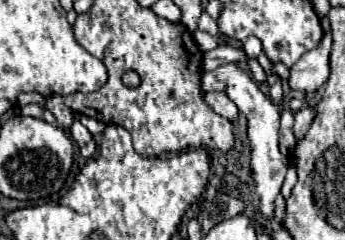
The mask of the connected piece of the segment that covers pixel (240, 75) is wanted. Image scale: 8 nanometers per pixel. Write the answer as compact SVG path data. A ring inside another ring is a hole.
M235 63L217 67L215 71L201 71L201 89L203 91L225 91L227 97L247 115L249 121L249 141L251 141L251 171L255 179L255 187L261 199L261 213L271 217L273 215L273 201L281 191L285 171L289 165L289 157L285 157L277 147L277 131L281 121L281 107L271 101L271 97L263 95L257 83L241 71Z

